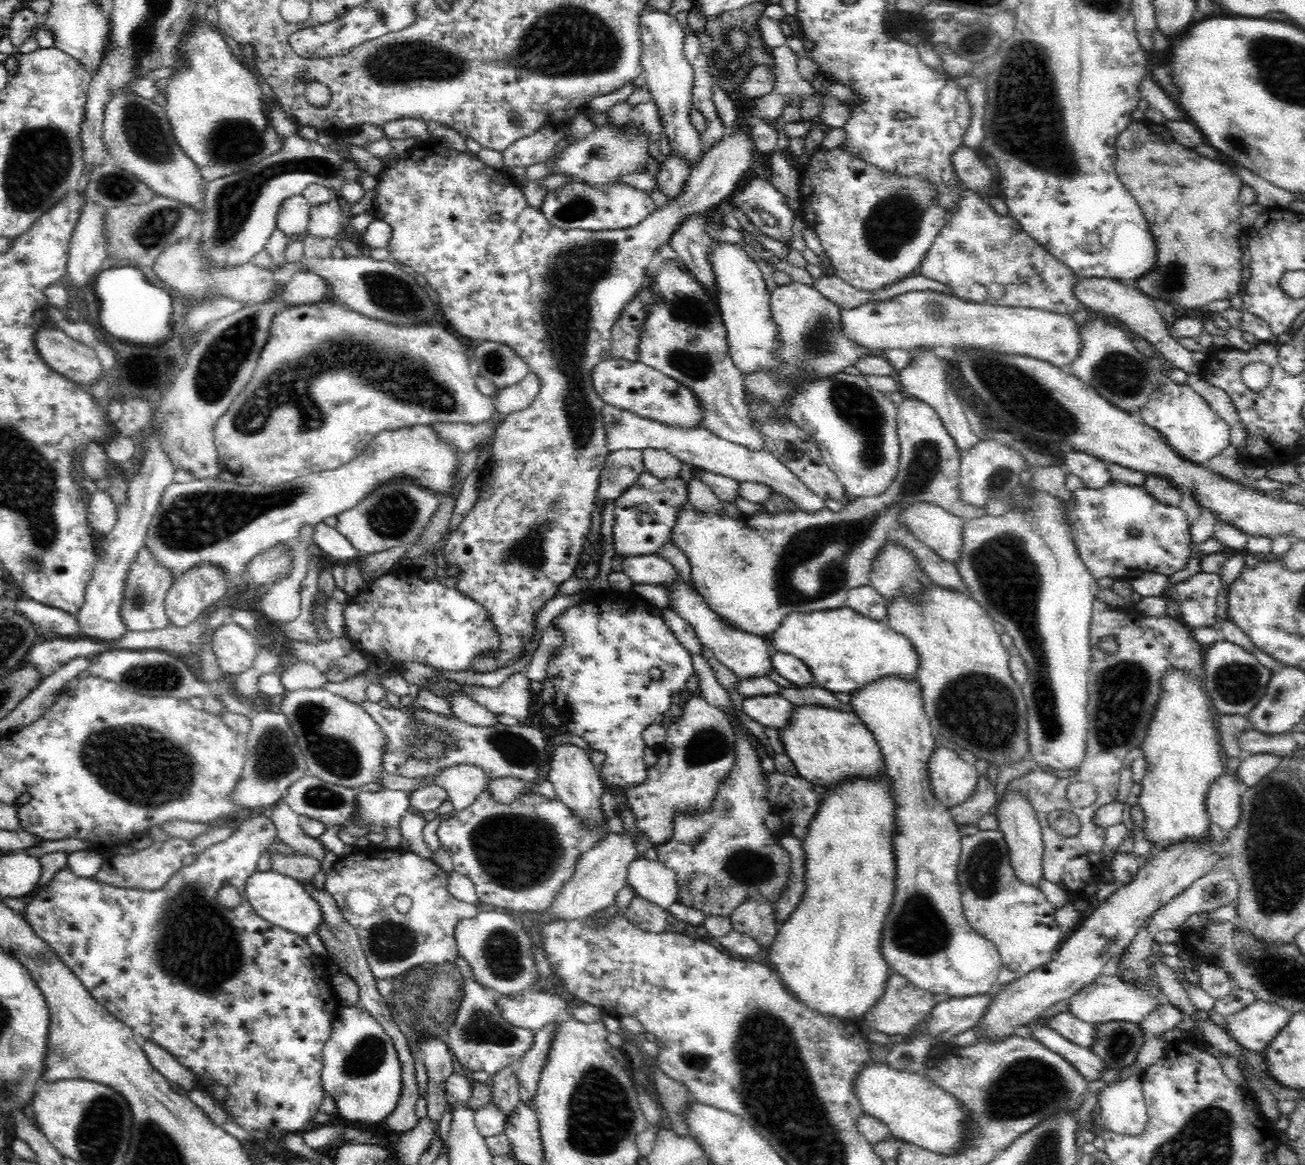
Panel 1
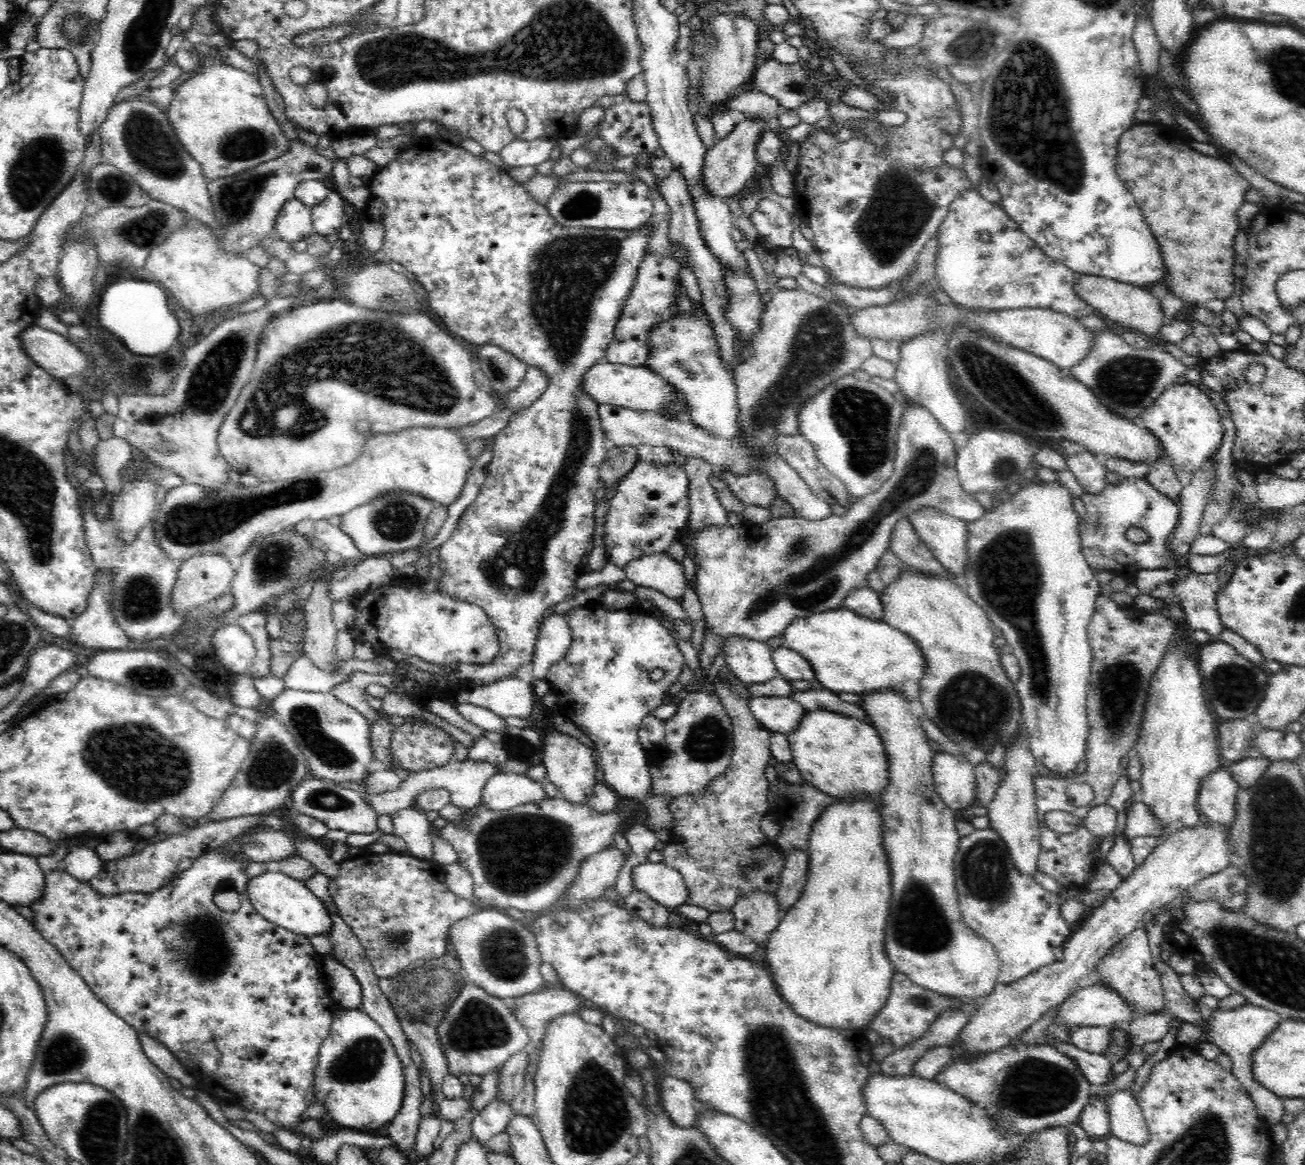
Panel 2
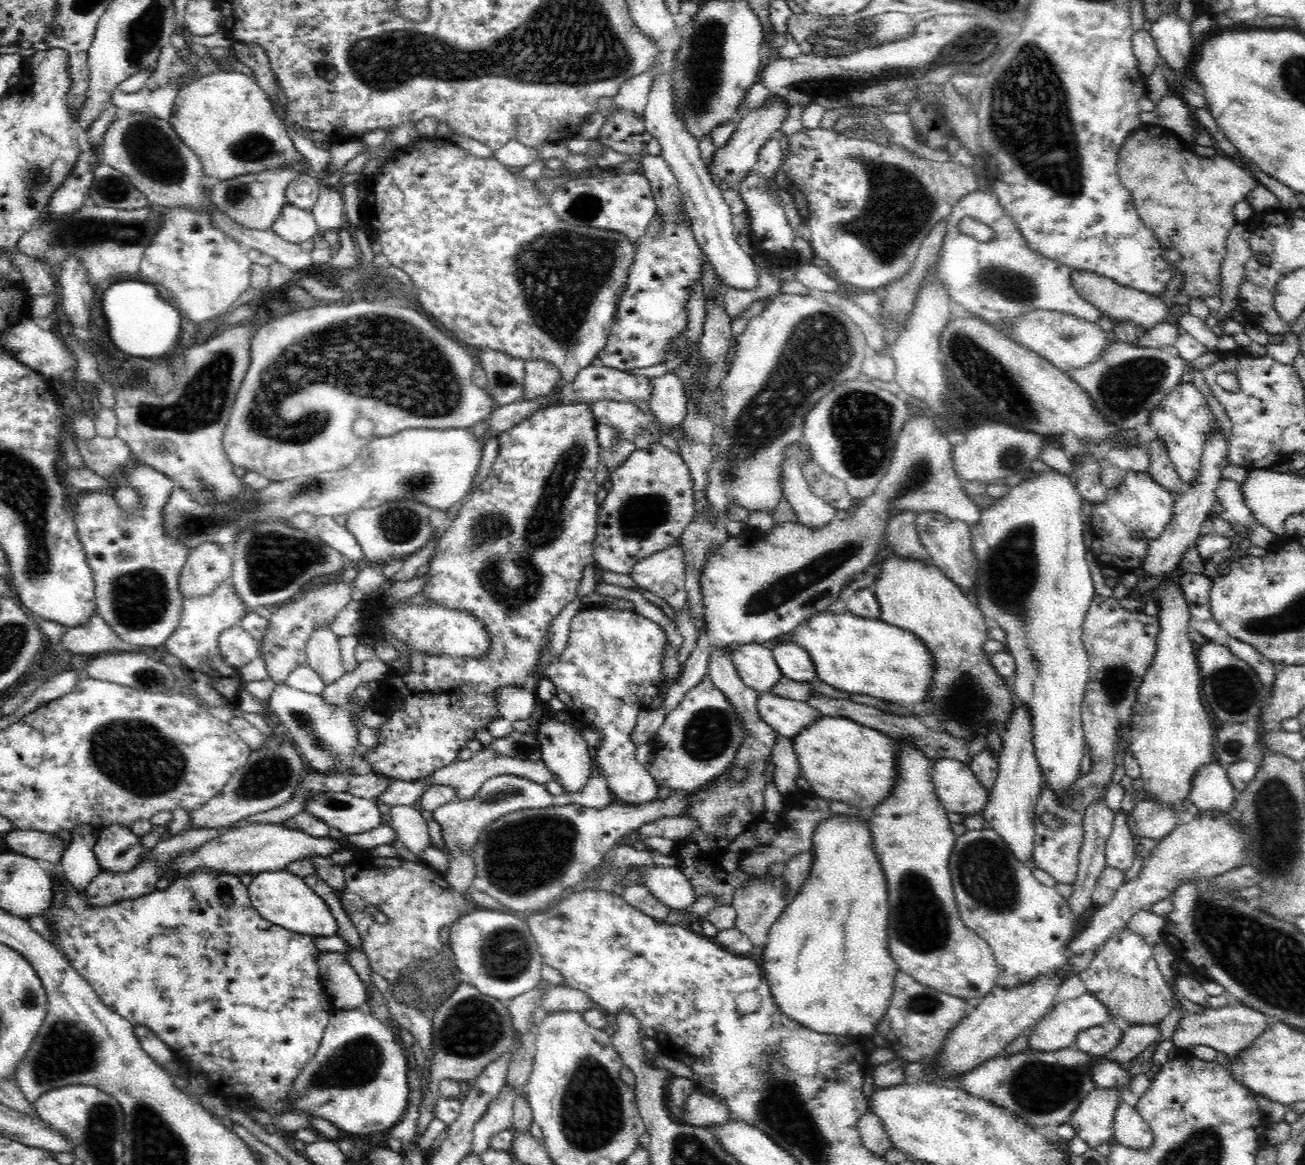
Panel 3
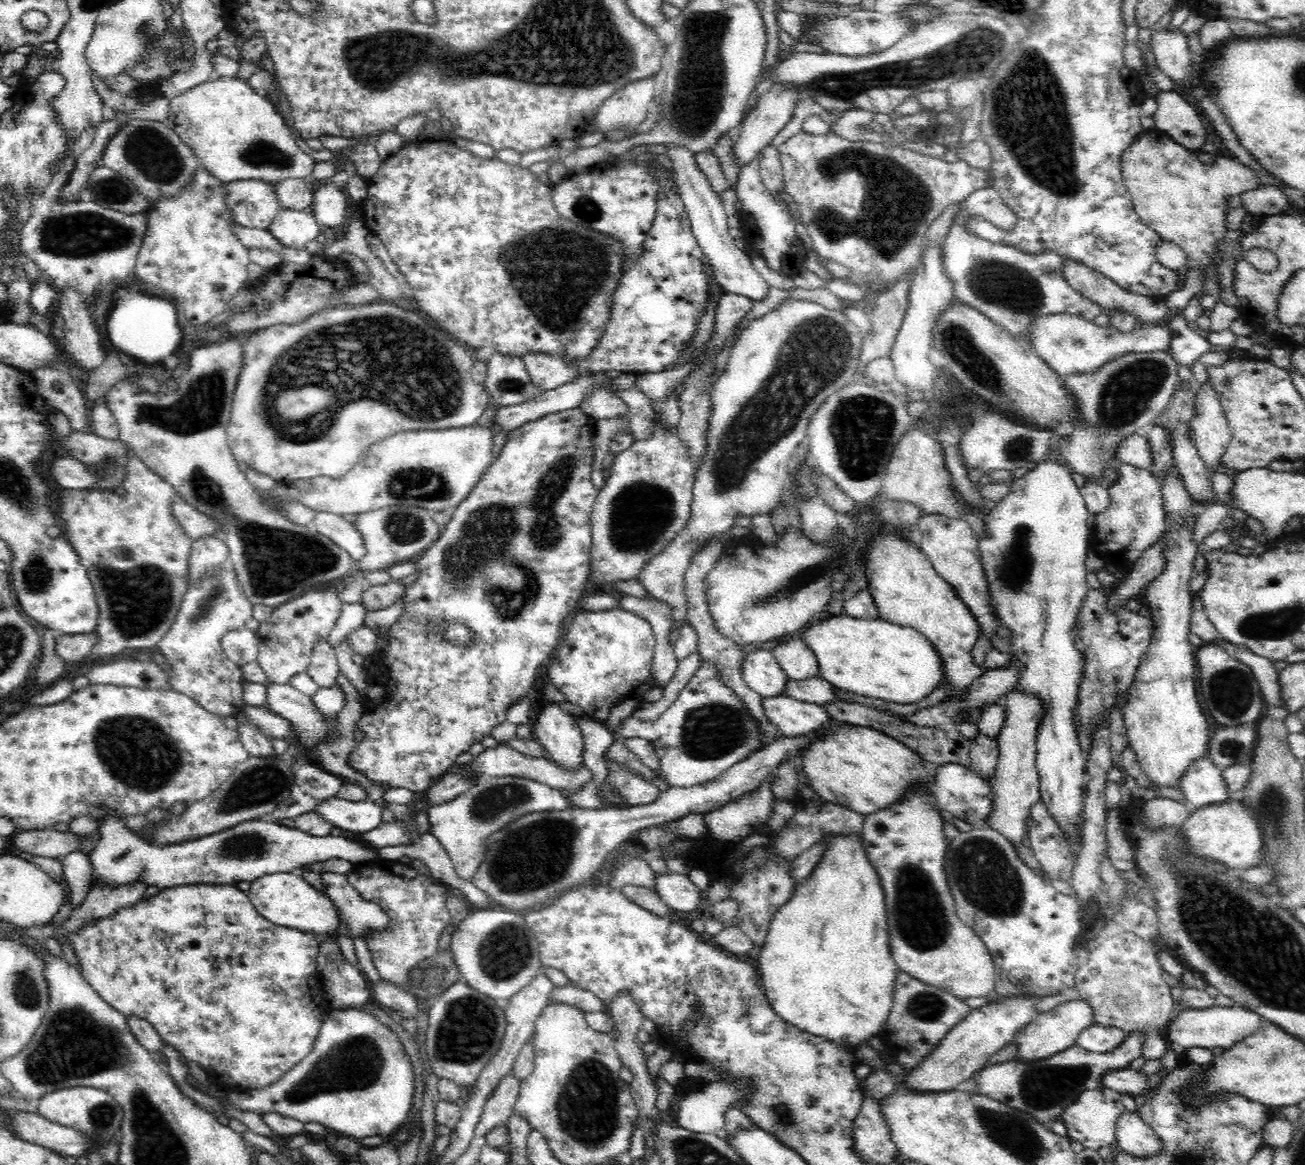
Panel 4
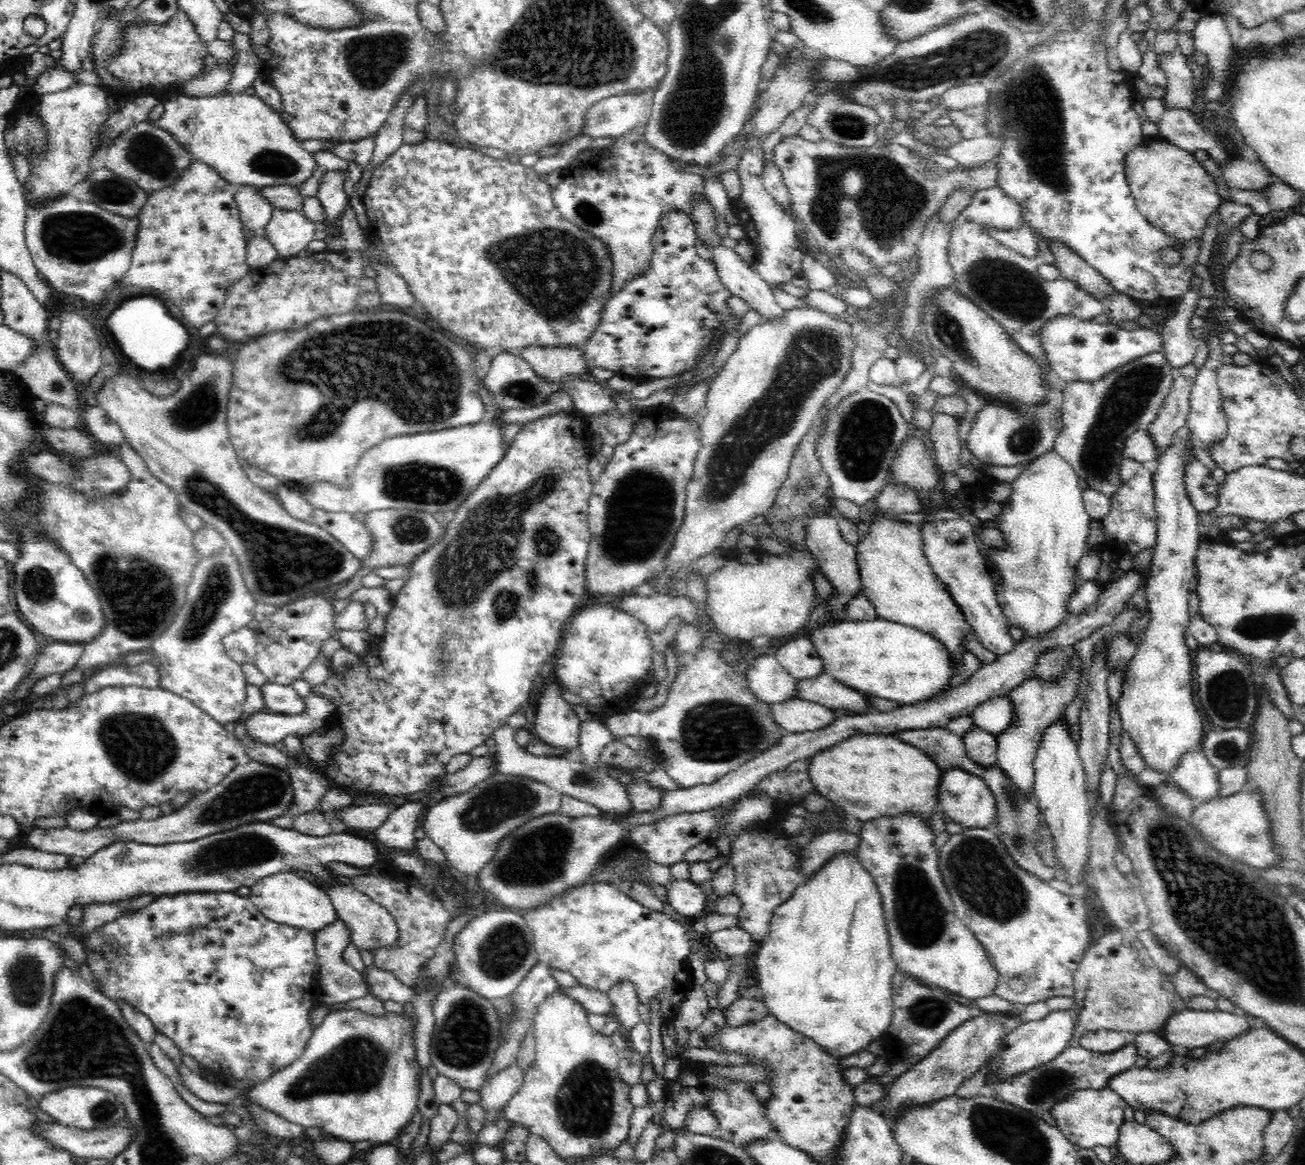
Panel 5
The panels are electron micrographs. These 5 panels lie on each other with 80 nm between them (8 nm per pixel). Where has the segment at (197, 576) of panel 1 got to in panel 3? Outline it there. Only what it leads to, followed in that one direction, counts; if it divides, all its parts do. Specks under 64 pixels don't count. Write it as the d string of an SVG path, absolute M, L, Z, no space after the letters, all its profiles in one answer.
M213 542L198 544L196 548L190 550L188 558L182 567L179 578L181 595L186 599L214 592L224 580L231 578L232 564L232 556L228 555L228 549L224 549L219 544L214 544Z

